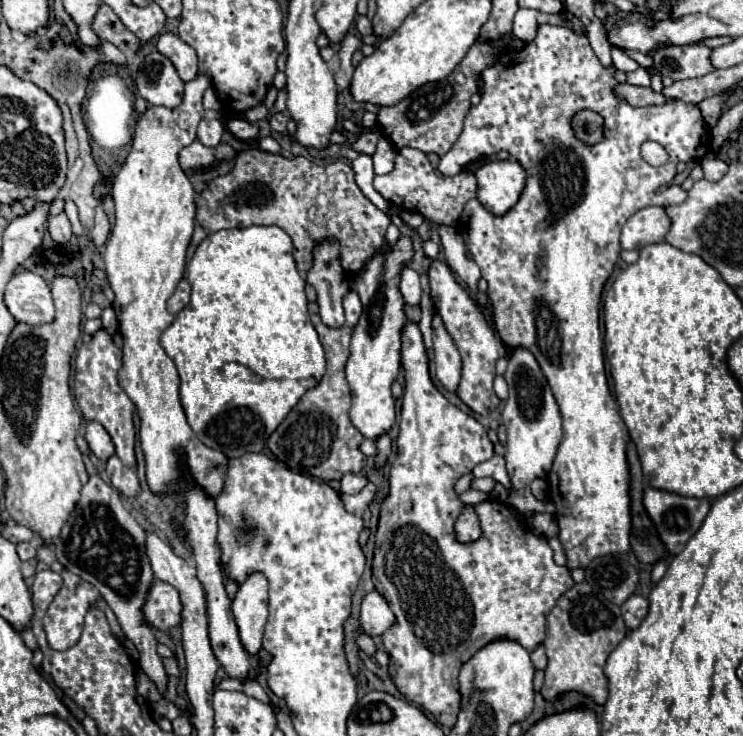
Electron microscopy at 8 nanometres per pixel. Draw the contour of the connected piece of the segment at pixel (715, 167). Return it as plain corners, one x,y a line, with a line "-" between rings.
703,158
701,160
701,166
703,166
703,172
705,172
705,178
715,182
715,180
721,180
725,174
727,174
727,162
719,160
719,158

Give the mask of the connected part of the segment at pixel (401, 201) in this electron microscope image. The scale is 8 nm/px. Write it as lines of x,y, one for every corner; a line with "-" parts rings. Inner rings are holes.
401,148
395,158
395,168
385,176
375,176
375,188
383,198
387,198
397,208
421,212
427,220
449,226
457,224
467,200
477,196
477,180
473,174
437,174
437,170
427,160
427,154
417,148

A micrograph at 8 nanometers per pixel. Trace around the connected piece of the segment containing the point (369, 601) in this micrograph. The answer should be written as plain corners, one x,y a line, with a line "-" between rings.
371,590
363,596
359,624
371,638
381,636
387,628
395,624
395,614
391,612
389,604
383,600
383,596
377,590

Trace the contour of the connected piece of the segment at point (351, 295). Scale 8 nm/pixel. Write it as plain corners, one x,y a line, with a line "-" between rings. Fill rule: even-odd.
349,290
343,298
343,308
345,308
345,318
347,318
347,326
355,326
359,316
361,316
361,302
359,302
359,296
355,290

